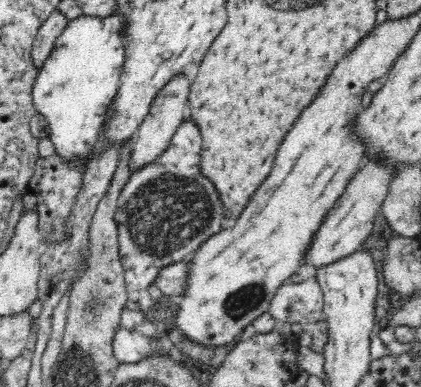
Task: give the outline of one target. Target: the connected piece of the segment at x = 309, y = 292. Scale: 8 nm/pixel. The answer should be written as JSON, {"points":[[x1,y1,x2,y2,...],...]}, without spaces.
{"points":[[314,276,301,283,287,282,279,288,272,298,272,303,269,304,268,313,272,318,276,318,280,324,299,323,312,327,324,311,323,291]]}

